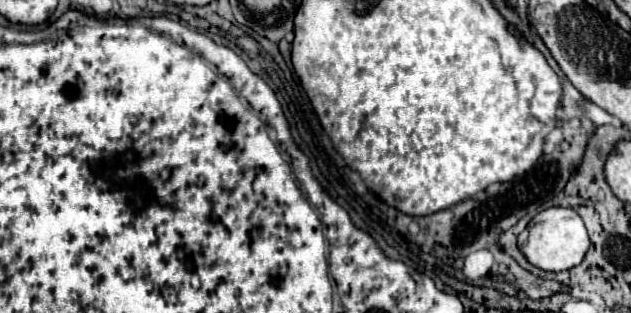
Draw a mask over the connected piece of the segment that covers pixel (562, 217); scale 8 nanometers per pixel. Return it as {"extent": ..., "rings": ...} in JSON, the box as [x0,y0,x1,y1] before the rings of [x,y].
{"extent":[518,207,590,273],"rings":[[[550,207],[538,213],[528,223],[528,227],[518,235],[518,249],[522,251],[522,255],[534,267],[542,271],[552,271],[552,273],[560,273],[576,267],[584,259],[588,247],[590,247],[590,241],[588,241],[584,221],[570,207]]]}

